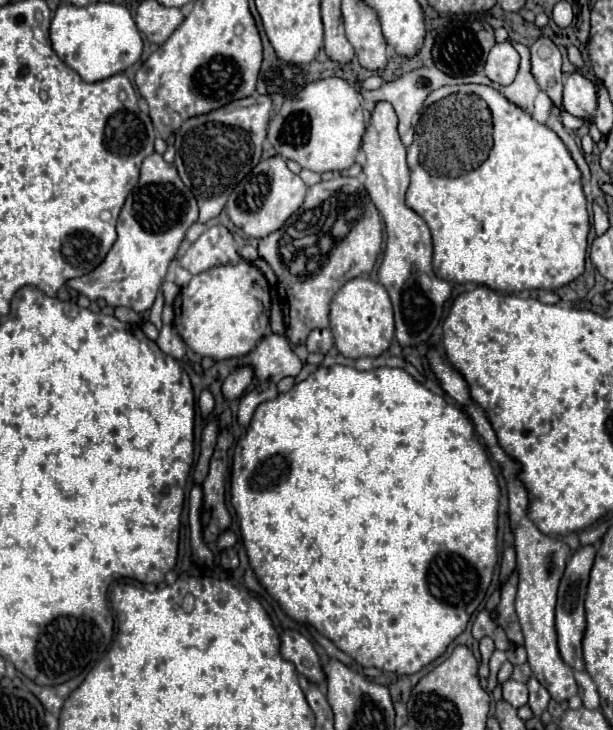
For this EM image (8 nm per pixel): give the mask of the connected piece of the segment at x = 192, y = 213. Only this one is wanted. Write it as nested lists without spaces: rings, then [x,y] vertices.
[[[150,154],[140,172],[136,188],[128,194],[118,218],[118,240],[110,248],[104,262],[86,276],[68,280],[68,286],[90,300],[104,298],[110,306],[128,306],[134,312],[152,308],[156,294],[164,282],[166,270],[176,256],[186,230],[198,220],[198,204],[194,194],[180,180],[174,164],[164,162],[160,154]]]

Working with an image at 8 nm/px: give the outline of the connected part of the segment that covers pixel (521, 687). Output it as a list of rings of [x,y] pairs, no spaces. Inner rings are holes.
[[[506,680],[502,686],[502,696],[504,700],[508,700],[514,708],[520,708],[528,702],[528,688],[522,682],[516,680]]]

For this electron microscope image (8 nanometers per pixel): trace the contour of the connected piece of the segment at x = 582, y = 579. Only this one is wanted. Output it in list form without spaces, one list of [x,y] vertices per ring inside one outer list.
[[[580,546],[562,576],[560,590],[558,590],[558,604],[556,604],[556,632],[558,632],[558,648],[562,660],[574,668],[574,670],[584,670],[584,656],[582,656],[582,638],[586,630],[586,614],[584,614],[584,598],[586,598],[586,588],[588,588],[588,578],[590,570],[596,558],[596,548],[594,546]]]

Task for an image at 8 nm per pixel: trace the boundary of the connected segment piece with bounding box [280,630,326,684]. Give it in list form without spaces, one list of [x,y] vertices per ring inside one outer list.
[[[286,630],[282,634],[280,652],[288,662],[292,662],[296,666],[298,674],[310,676],[310,682],[322,684],[326,680],[326,674],[320,666],[320,658],[318,658],[314,646],[298,630]]]

